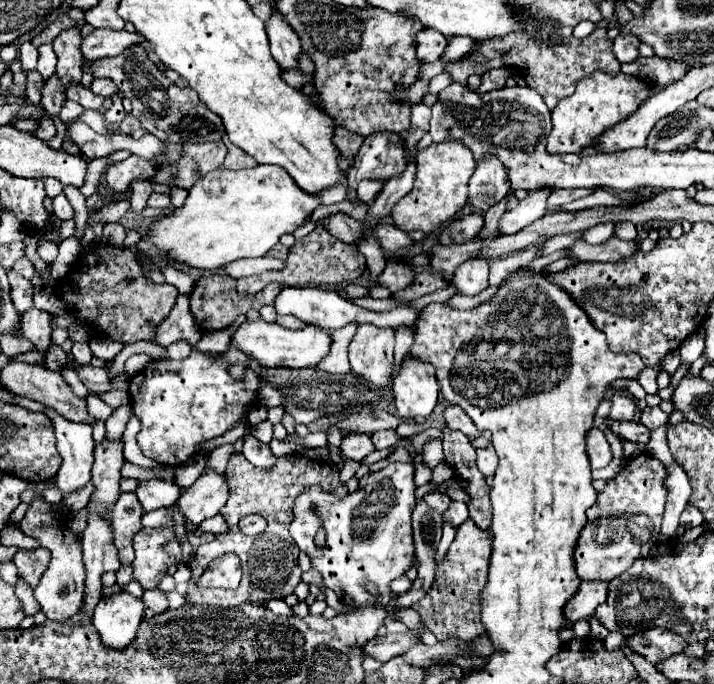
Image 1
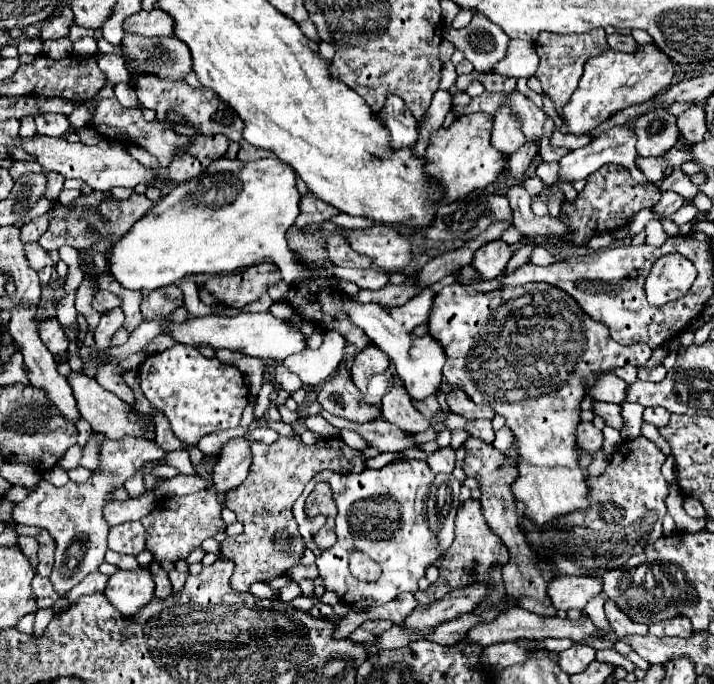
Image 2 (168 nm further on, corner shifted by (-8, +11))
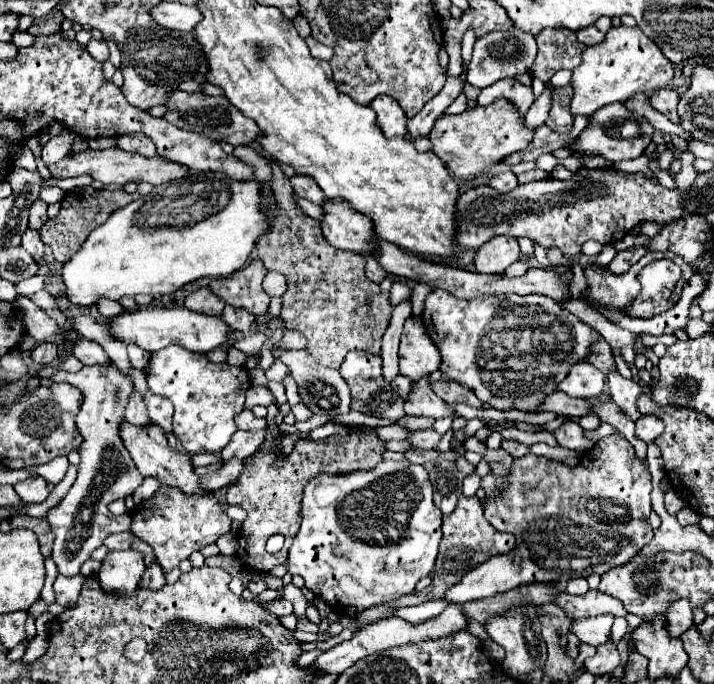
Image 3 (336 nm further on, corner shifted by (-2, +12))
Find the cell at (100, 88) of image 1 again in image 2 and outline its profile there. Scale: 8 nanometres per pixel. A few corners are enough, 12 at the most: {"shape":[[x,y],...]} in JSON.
{"shape":[[99,53],[99,69],[111,83],[127,81],[123,57]]}

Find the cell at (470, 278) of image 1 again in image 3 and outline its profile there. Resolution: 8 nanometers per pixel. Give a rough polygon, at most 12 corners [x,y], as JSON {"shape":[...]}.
{"shape":[[495,236],[475,256],[477,272],[501,274],[521,256],[515,238]]}

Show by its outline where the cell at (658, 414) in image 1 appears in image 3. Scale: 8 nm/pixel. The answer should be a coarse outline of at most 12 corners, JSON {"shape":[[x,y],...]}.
{"shape":[[657,416],[635,422],[637,438],[653,442],[665,428]]}

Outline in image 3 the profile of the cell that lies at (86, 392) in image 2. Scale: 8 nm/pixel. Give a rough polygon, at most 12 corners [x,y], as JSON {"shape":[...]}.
{"shape":[[121,422],[121,442],[143,476],[203,494],[191,456],[171,452],[157,424]]}

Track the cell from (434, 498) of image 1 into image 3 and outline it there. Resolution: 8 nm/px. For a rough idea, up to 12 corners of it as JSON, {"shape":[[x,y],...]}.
{"shape":[[619,432],[573,468],[527,452],[485,476],[515,534],[447,604],[629,562],[649,540],[649,464]]}

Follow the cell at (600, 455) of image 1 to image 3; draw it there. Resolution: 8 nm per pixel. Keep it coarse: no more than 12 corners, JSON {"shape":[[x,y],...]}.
{"shape":[[577,422],[555,430],[561,448],[587,452],[593,442]]}

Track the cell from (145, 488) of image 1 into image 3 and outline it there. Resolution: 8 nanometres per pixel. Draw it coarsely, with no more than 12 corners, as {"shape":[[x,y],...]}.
{"shape":[[243,460],[201,476],[201,488],[221,490],[237,480]]}

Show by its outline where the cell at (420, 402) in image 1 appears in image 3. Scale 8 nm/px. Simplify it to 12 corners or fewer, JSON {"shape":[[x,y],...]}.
{"shape":[[409,318],[399,344],[399,374],[417,382],[441,354],[421,320]]}

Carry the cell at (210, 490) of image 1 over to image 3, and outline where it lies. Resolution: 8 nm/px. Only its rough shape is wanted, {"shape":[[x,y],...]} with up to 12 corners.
{"shape":[[235,432],[221,450],[223,460],[253,456],[265,432]]}

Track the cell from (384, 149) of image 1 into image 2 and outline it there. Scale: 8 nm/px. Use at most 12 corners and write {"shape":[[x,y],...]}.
{"shape":[[387,95],[381,121],[391,147],[417,141],[417,119],[397,95]]}

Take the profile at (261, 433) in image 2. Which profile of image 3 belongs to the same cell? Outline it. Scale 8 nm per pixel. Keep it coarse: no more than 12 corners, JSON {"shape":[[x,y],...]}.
{"shape":[[251,410],[237,416],[239,430],[265,430],[267,420],[253,416]]}

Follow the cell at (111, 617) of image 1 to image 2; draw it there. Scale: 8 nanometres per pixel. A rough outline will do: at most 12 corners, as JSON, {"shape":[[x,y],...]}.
{"shape":[[149,567],[117,569],[105,587],[123,615],[153,599]]}

